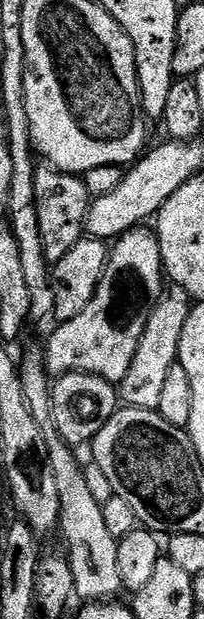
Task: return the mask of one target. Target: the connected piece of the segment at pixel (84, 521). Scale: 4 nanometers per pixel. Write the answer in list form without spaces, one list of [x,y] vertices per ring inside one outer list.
[[[41,349],[30,350],[20,358],[18,372],[24,388],[24,400],[32,412],[32,420],[40,424],[40,432],[46,441],[46,463],[50,466],[52,480],[56,480],[56,492],[60,492],[60,531],[66,540],[65,553],[70,559],[74,592],[83,603],[105,602],[114,600],[123,593],[120,580],[120,567],[116,552],[118,539],[108,532],[104,524],[102,506],[96,504],[88,489],[88,480],[84,480],[83,463],[78,463],[75,447],[67,442],[56,432],[56,424],[52,420],[52,404],[50,403],[51,375],[46,369],[46,360]]]

